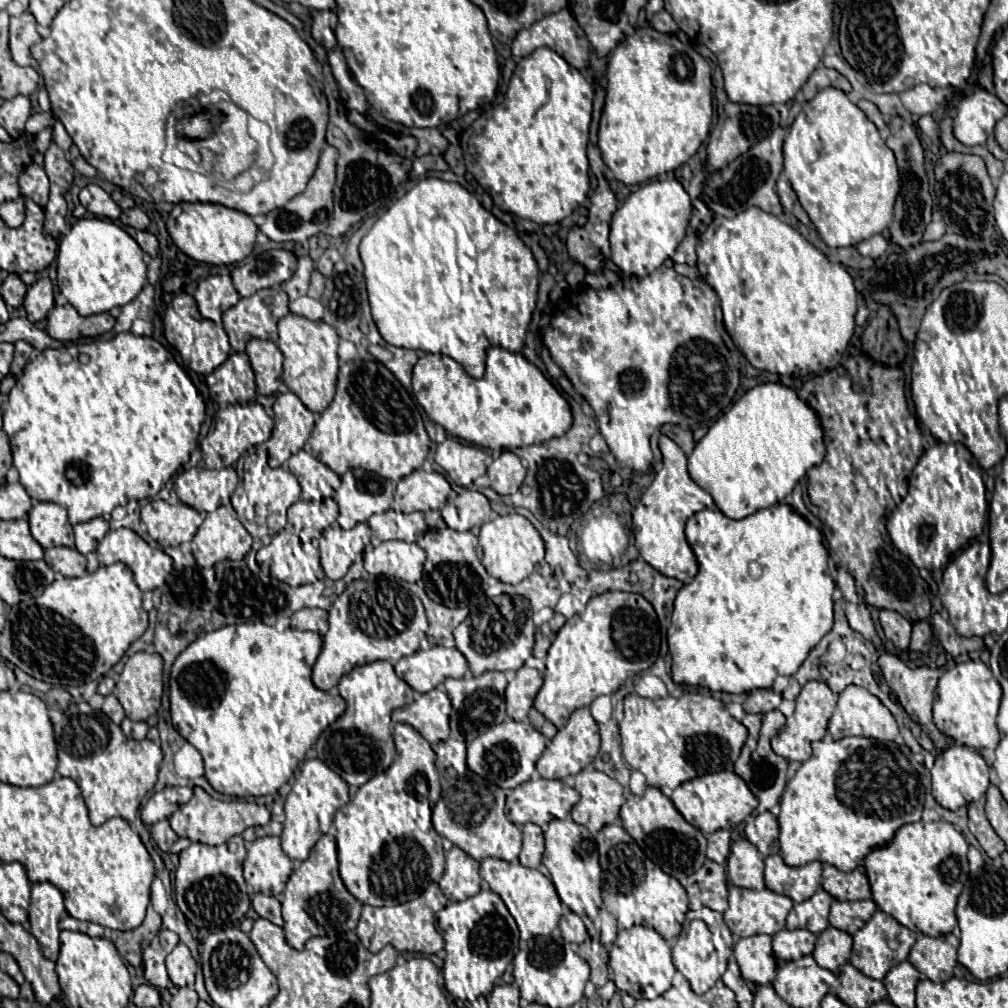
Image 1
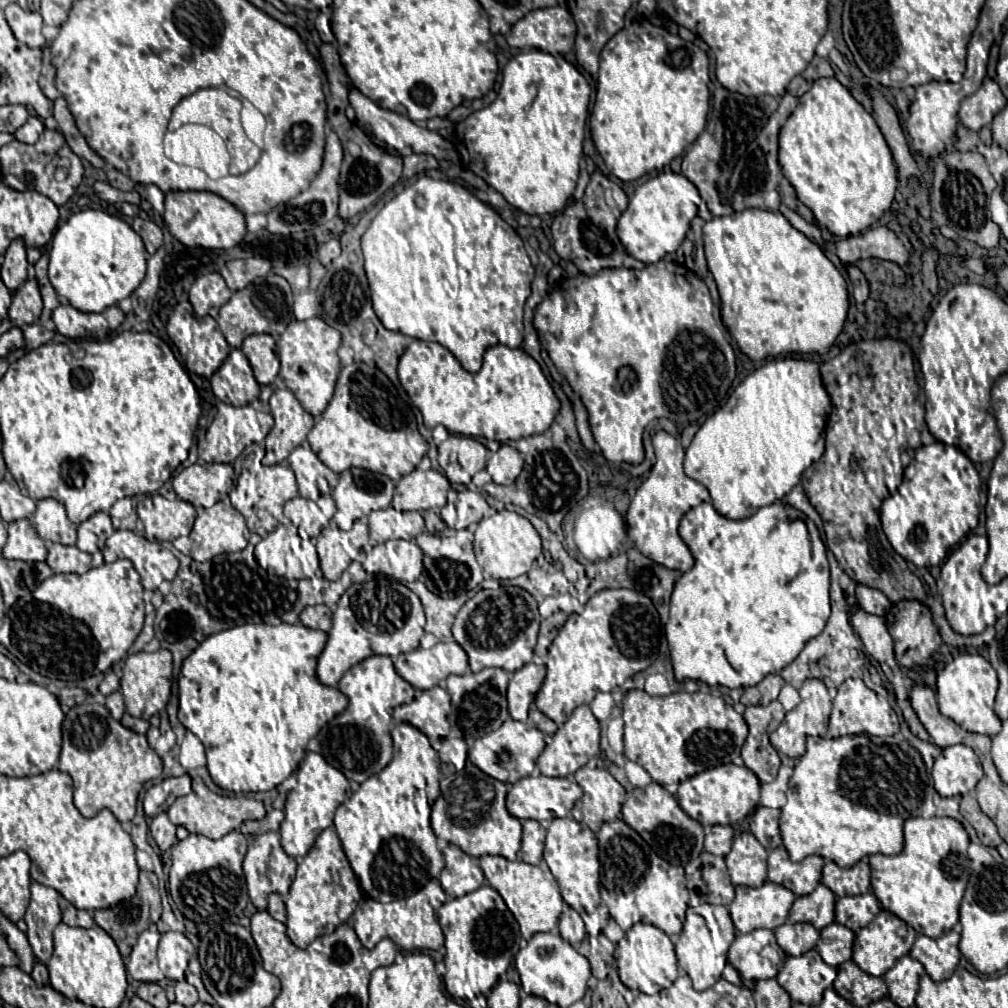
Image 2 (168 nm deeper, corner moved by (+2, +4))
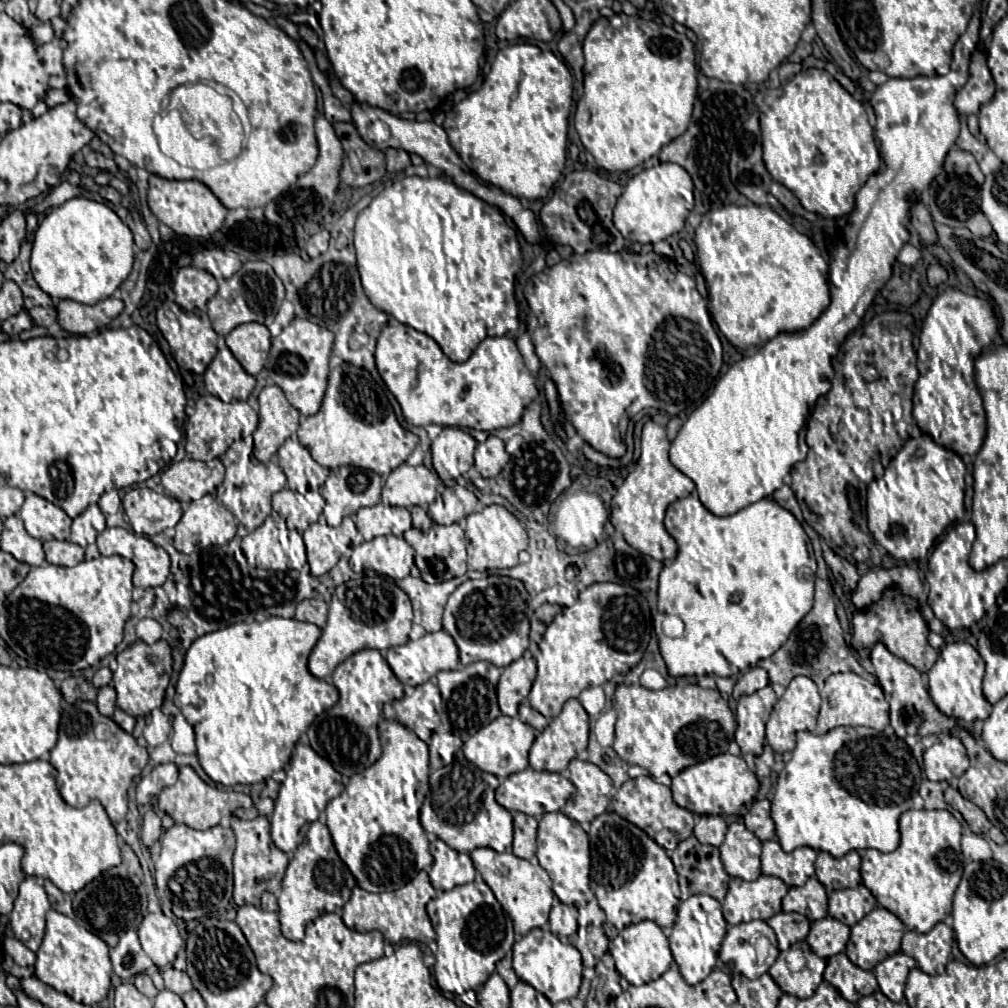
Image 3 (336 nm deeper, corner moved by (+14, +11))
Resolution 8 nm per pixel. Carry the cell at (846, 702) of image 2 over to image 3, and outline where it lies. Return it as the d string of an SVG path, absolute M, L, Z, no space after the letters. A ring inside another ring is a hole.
M838 672L832 674L822 684L816 684L818 696L822 696L822 708L817 716L816 732L826 734L836 726L870 726L876 730L884 730L890 724L888 704L884 700L882 688L876 684L876 694L866 688L866 680L854 672Z

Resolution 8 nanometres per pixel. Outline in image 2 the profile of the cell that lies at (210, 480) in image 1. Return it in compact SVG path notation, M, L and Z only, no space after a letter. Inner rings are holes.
M194 463L176 475L172 485L176 495L194 507L212 507L230 493L234 481L236 475L230 465Z

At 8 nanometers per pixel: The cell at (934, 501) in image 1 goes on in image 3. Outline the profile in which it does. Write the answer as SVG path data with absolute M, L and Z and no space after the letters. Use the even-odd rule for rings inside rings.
M923 434L907 440L892 458L884 476L870 482L866 514L874 540L896 560L924 560L936 538L965 515L966 473L962 458L934 442L930 436Z

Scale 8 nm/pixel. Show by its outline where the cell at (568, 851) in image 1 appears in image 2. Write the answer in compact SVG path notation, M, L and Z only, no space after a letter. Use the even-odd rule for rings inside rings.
M572 817L552 819L546 835L544 859L560 885L564 901L578 913L592 913L600 905L600 863L598 863L598 841L596 835Z

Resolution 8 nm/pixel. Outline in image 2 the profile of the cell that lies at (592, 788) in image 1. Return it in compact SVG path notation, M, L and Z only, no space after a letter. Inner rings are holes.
M580 767L574 777L584 791L582 799L572 809L572 815L578 823L588 825L596 833L602 823L620 817L626 789L606 769Z

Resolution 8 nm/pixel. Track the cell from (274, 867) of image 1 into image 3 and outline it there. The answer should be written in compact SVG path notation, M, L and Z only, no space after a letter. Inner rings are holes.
M232 816L232 830L236 834L234 850L234 900L238 906L252 904L260 906L262 892L276 893L281 888L281 881L289 864L289 857L272 842L270 824L264 816L254 820L240 820Z

